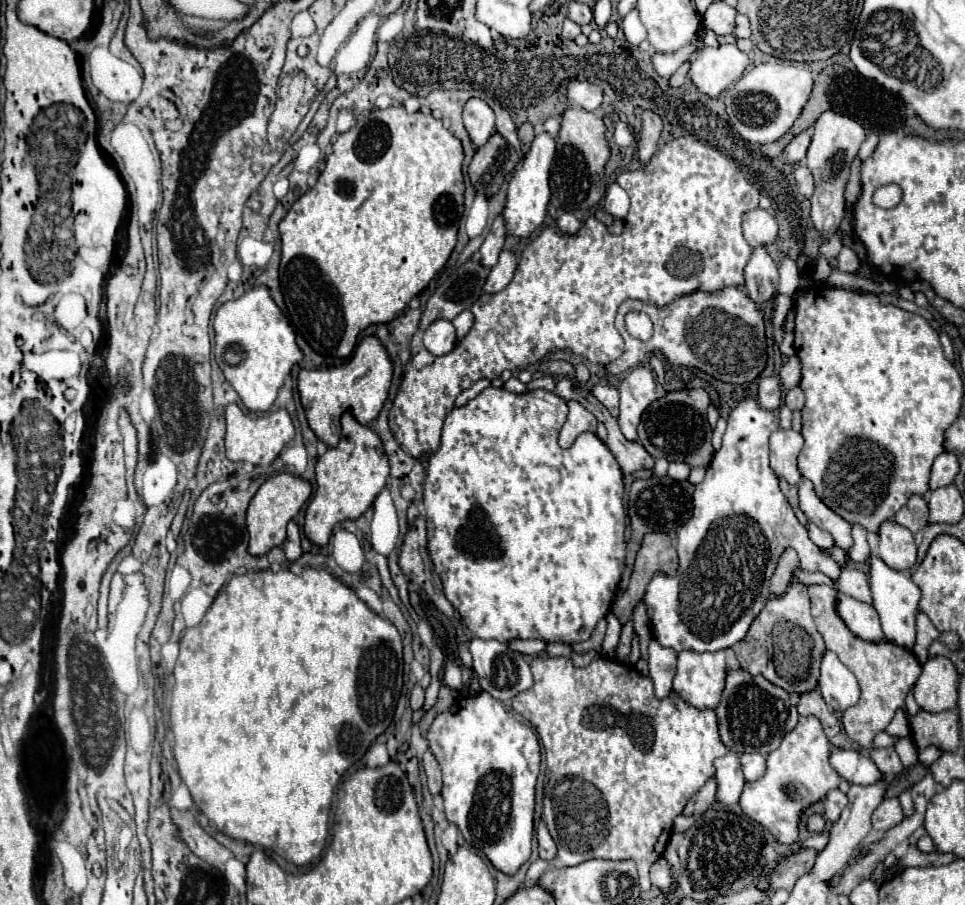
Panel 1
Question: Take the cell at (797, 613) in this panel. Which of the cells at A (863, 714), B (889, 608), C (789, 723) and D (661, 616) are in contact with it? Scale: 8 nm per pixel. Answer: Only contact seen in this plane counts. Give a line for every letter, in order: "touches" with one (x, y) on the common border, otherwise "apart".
A: touches (809, 603)
B: apart
C: touches (766, 679)
D: touches (752, 622)

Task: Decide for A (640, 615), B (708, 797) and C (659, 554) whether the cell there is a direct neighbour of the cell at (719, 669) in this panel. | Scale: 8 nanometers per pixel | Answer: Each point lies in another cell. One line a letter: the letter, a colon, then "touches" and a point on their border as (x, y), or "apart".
A: apart
B: apart
C: apart

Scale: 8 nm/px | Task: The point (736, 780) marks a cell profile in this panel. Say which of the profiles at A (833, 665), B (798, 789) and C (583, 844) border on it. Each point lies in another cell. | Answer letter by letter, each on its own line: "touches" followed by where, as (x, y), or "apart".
A: apart
B: touches (741, 793)
C: touches (715, 759)

